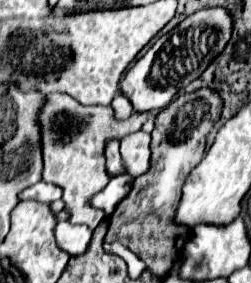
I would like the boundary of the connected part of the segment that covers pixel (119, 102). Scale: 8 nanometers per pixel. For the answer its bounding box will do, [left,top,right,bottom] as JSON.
[112,91,134,119]

